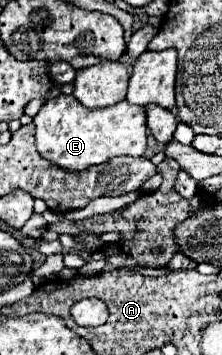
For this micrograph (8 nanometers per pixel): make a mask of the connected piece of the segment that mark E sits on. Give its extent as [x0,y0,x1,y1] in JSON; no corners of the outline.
[33,94,147,172]

